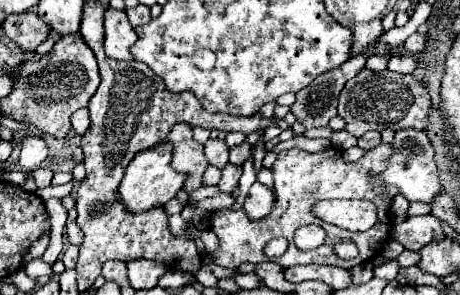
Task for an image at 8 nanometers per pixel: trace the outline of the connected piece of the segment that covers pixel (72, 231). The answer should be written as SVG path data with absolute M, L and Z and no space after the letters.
M68 221L66 223L66 233L68 233L68 241L72 243L72 245L76 245L76 247L80 247L82 245L82 231L80 231L80 227L74 223L74 221Z

